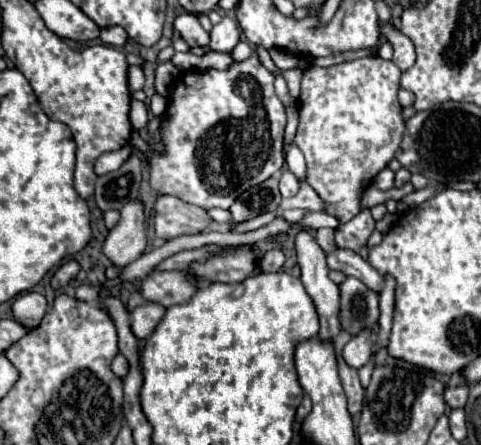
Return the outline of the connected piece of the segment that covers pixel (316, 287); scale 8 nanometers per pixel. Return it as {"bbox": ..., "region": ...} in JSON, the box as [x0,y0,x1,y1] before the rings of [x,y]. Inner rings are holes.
{"bbox":[296,228,340,340],"region":[[[302,228],[298,234],[296,234],[296,254],[298,254],[298,266],[302,270],[302,284],[308,292],[308,296],[314,300],[314,306],[316,306],[316,312],[318,312],[318,318],[320,318],[320,338],[322,340],[330,340],[330,338],[336,338],[338,332],[340,332],[340,322],[338,322],[338,286],[328,278],[328,266],[326,266],[326,254],[324,250],[318,246],[318,242],[314,240],[312,232]]]}

